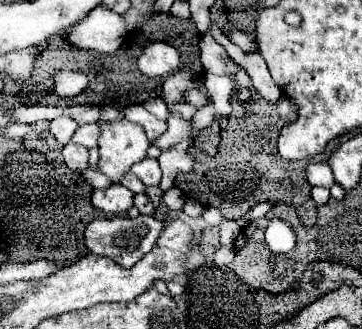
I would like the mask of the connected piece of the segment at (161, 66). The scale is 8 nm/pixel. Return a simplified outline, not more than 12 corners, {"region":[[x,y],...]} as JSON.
{"region":[[162,41],[146,45],[138,69],[148,77],[178,71],[178,51]]}

